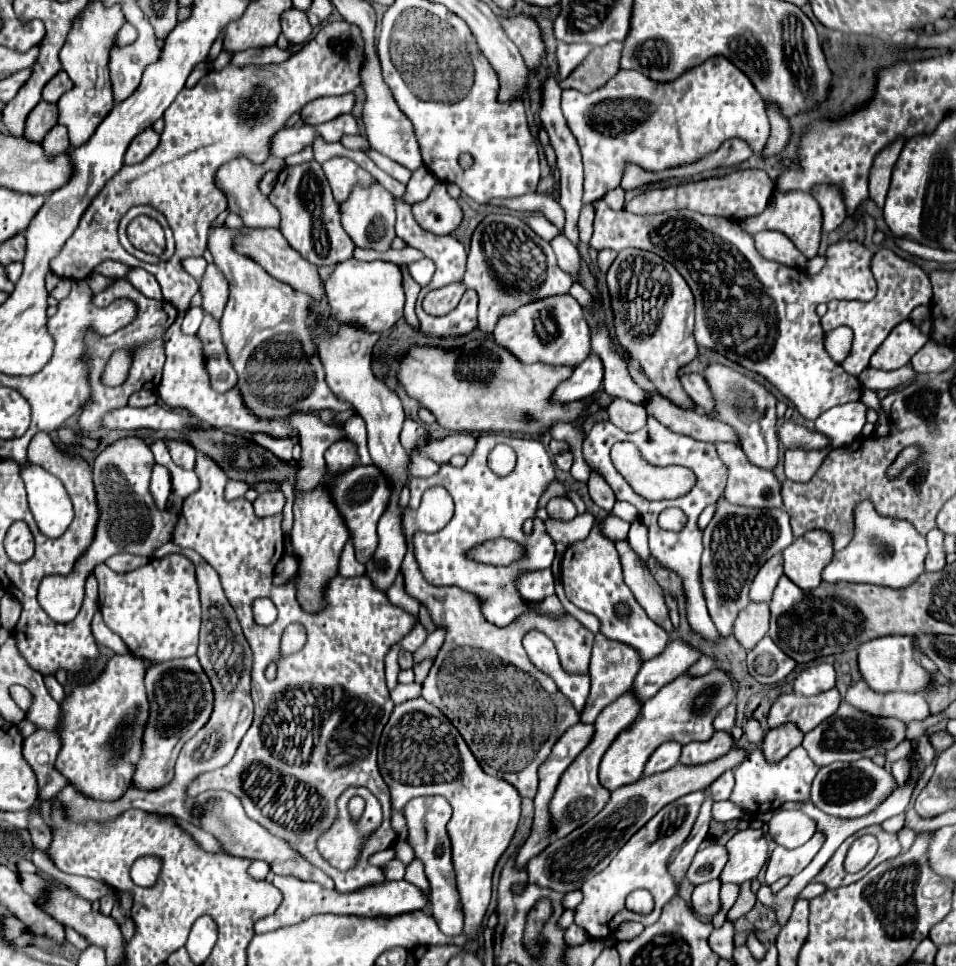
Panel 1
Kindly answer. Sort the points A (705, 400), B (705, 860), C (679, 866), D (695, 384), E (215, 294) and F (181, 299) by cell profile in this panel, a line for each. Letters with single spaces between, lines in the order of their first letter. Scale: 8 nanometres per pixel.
A D
B
C
E
F

